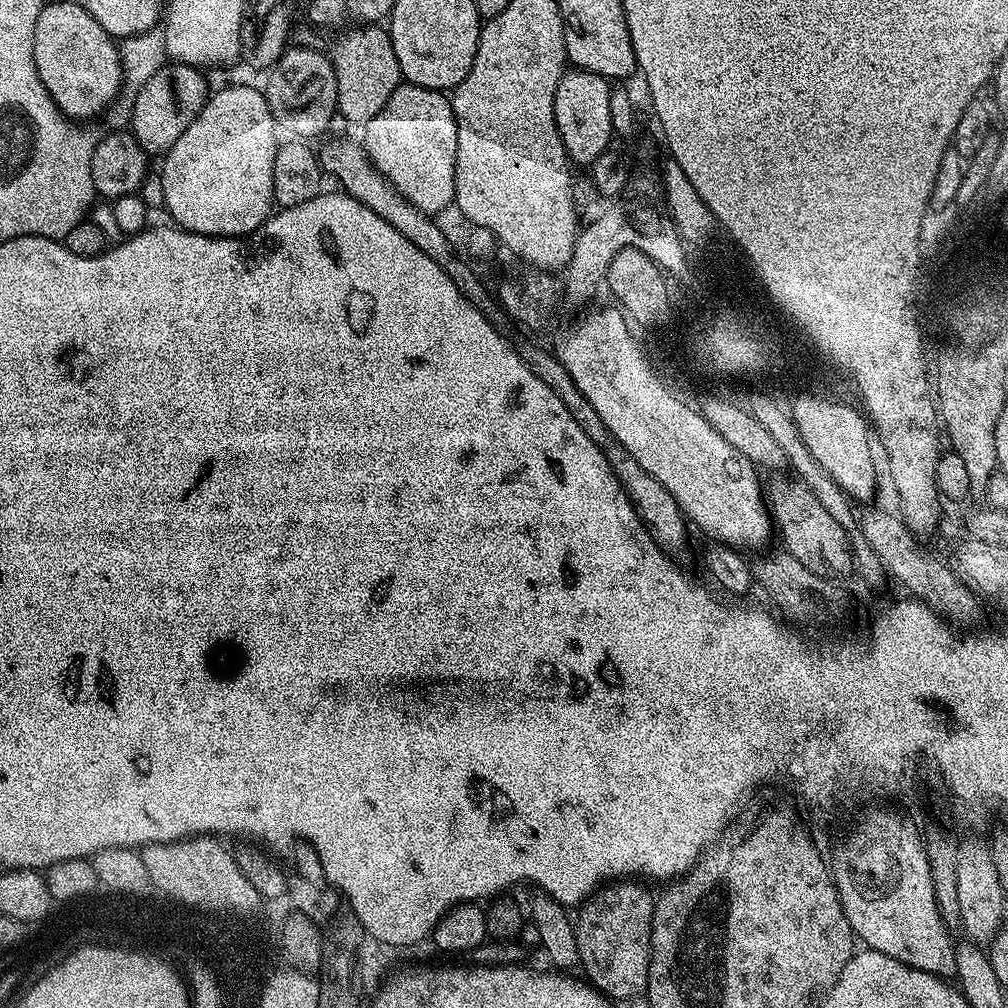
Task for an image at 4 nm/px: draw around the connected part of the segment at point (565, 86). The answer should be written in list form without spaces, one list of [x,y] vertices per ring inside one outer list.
[[[579,70],[565,71],[563,78],[558,82],[558,90],[554,94],[554,122],[558,126],[558,134],[568,152],[569,161],[573,165],[584,164],[590,166],[603,152],[609,151],[608,144],[614,140],[610,116],[610,96],[613,85],[607,79],[593,72]]]

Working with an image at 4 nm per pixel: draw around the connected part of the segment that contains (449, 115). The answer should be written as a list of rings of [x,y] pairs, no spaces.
[[[401,82],[394,90],[394,94],[390,94],[390,100],[382,106],[382,110],[378,110],[378,114],[374,114],[374,118],[370,118],[368,124],[363,125],[364,140],[362,139],[362,147],[368,155],[368,160],[373,164],[381,174],[389,182],[395,186],[397,191],[406,197],[410,203],[418,208],[422,213],[437,214],[448,205],[451,205],[456,198],[456,187],[454,186],[454,178],[456,177],[456,151],[458,150],[458,126],[454,118],[454,110],[452,109],[451,99],[443,91],[434,88],[423,88],[417,84]]]

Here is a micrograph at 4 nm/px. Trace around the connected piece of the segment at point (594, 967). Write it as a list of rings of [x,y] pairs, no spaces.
[[[632,878],[605,883],[579,905],[580,917],[576,916],[574,920],[579,967],[584,968],[583,975],[592,987],[613,1002],[639,996],[648,986],[654,896],[643,886],[643,883]]]

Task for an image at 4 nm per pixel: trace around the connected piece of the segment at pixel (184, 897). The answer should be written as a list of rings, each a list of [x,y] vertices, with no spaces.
[[[175,840],[169,844],[149,844],[143,849],[142,857],[148,871],[148,878],[153,889],[165,892],[172,900],[185,904],[188,908],[201,908],[204,914],[218,913],[221,908],[228,908],[234,914],[252,914],[256,907],[262,904],[261,896],[250,884],[247,875],[239,869],[237,859],[220,851],[212,841]]]

